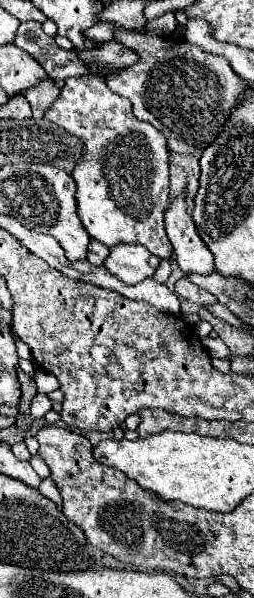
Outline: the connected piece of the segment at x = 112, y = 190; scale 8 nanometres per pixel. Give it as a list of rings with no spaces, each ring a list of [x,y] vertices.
[[[86,75],[76,79],[66,79],[58,99],[44,115],[48,121],[58,123],[70,135],[76,135],[84,143],[84,151],[72,171],[76,181],[78,197],[78,217],[90,237],[114,247],[116,243],[140,243],[158,259],[172,257],[174,249],[164,231],[164,209],[168,207],[168,185],[170,185],[170,165],[168,165],[168,147],[164,145],[162,133],[150,123],[138,121],[132,113],[130,101],[112,93],[98,75]]]

